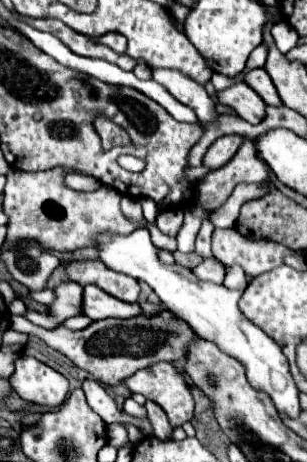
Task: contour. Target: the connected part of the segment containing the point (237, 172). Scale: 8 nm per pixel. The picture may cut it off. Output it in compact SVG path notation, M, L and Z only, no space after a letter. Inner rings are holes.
M245 139L235 159L231 159L225 167L207 173L205 179L197 183L195 199L199 199L197 205L201 205L203 209L219 209L227 201L235 185L261 183L265 179L269 179L269 175L255 153L255 145L251 139Z

